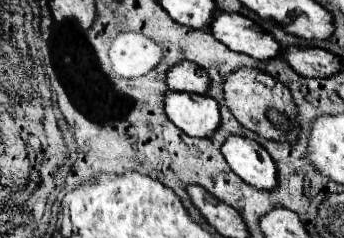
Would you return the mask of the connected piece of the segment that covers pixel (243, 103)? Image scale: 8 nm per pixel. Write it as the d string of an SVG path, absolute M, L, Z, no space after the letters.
M241 68L233 74L227 76L225 80L225 86L223 86L223 92L225 92L225 100L227 100L227 106L229 110L233 112L233 116L239 120L241 126L245 126L247 130L251 132L257 132L259 136L267 138L267 140L275 140L275 142L287 142L287 144L295 144L291 140L285 140L283 138L283 132L277 130L265 116L265 112L269 108L275 108L279 112L285 112L289 118L297 118L297 110L295 110L295 100L289 92L287 86L283 86L281 82L275 82L275 86L267 86L263 82L257 80L257 70L255 68Z

